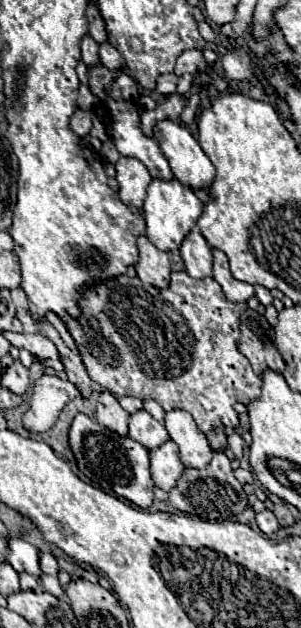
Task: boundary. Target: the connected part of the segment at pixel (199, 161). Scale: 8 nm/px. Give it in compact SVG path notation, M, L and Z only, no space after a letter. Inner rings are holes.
M168 119L156 123L154 139L164 151L174 177L182 185L204 191L210 189L216 169L202 151L202 147L198 145L198 141L190 135L190 131L182 123Z

